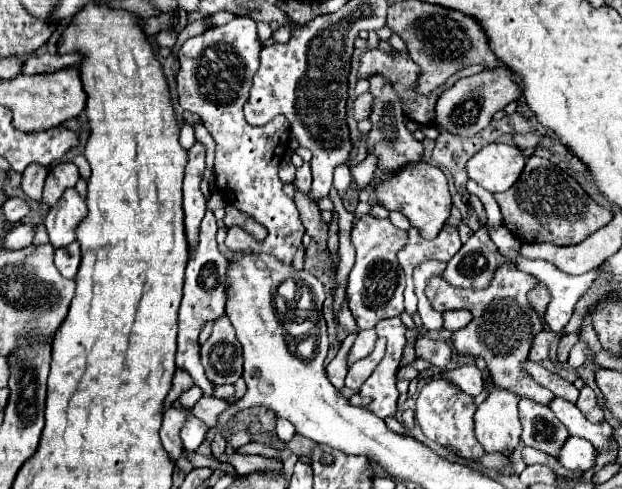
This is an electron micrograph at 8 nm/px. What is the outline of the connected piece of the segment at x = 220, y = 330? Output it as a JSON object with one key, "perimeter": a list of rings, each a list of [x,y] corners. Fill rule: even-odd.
{"perimeter":[[[220,316],[210,338],[202,346],[202,366],[214,384],[234,384],[242,376],[242,344],[234,334],[234,326]]]}

